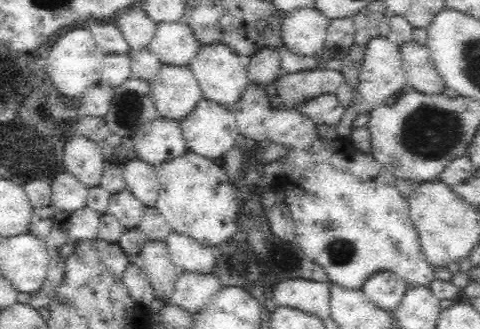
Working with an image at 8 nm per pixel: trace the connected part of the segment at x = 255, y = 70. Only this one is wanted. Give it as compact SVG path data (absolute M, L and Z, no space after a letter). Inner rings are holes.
M267 47L265 50L259 51L258 54L250 56L246 68L251 82L259 86L273 83L282 73L280 63L279 48Z

